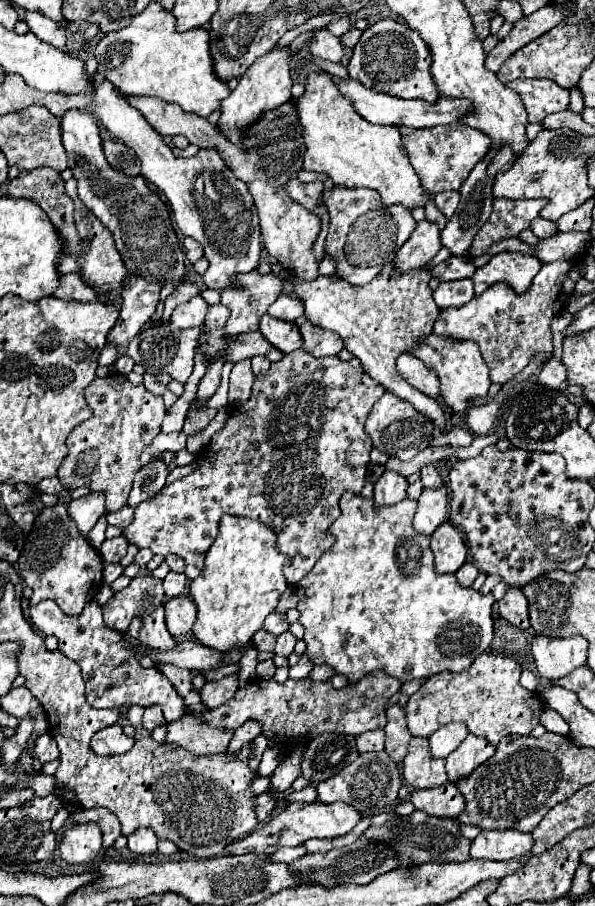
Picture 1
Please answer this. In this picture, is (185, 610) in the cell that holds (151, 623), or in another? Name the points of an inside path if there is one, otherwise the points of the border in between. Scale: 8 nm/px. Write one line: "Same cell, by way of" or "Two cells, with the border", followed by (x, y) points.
Two cells, with the border (164, 604), (165, 621), (166, 626), (168, 627), (168, 632), (170, 632), (170, 634), (176, 639)

